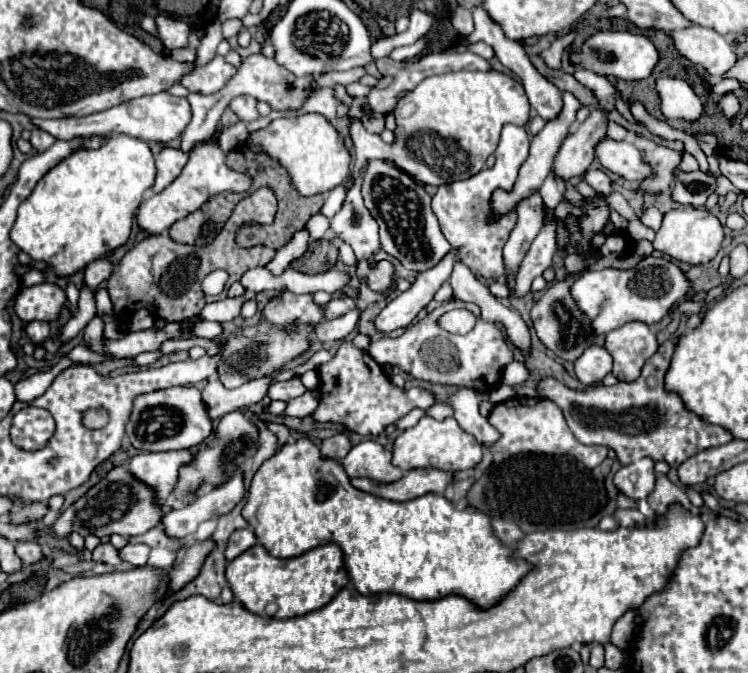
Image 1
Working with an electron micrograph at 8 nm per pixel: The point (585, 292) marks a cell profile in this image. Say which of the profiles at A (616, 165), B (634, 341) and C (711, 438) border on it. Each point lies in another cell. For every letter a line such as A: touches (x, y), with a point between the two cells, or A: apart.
A: apart
B: touches (625, 324)
C: touches (679, 302)

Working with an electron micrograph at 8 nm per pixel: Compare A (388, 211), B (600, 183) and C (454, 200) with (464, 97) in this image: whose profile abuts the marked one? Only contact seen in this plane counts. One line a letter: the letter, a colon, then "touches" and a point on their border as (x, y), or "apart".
A: touches (398, 168)
B: apart
C: touches (502, 129)

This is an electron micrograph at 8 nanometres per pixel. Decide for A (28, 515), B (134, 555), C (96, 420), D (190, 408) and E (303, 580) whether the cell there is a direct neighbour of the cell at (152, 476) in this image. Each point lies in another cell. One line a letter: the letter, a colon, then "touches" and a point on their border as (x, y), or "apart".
A: apart
B: apart
C: apart
D: touches (164, 451)
E: apart

